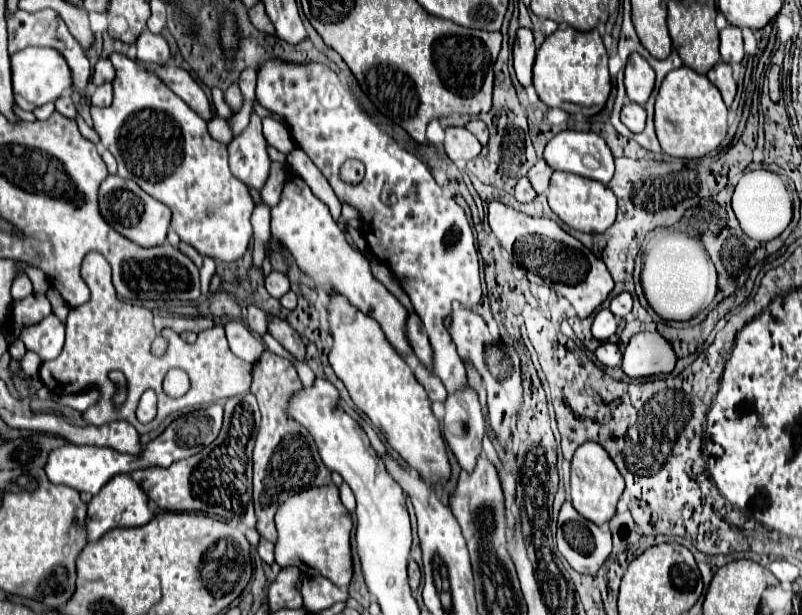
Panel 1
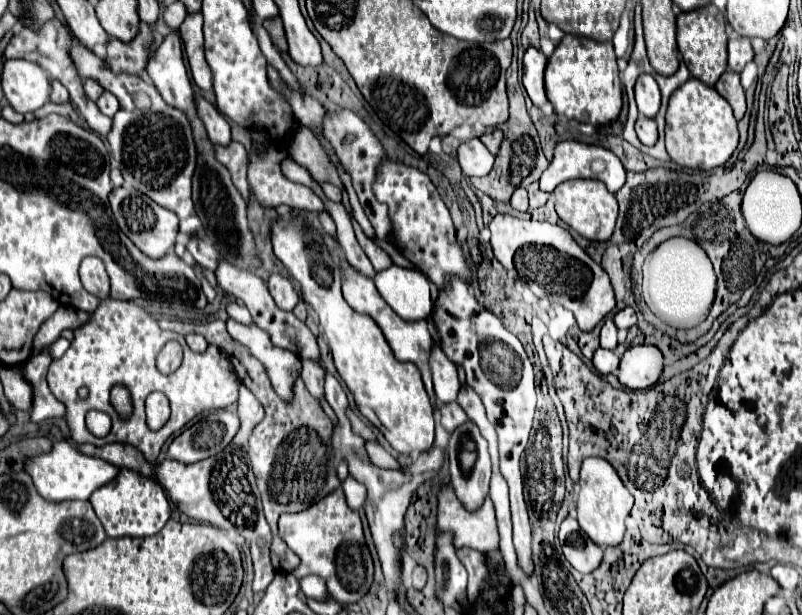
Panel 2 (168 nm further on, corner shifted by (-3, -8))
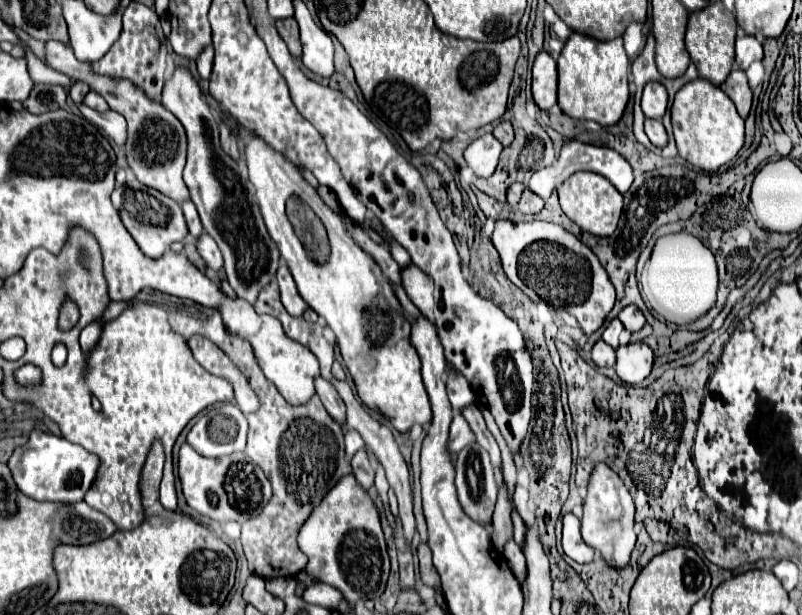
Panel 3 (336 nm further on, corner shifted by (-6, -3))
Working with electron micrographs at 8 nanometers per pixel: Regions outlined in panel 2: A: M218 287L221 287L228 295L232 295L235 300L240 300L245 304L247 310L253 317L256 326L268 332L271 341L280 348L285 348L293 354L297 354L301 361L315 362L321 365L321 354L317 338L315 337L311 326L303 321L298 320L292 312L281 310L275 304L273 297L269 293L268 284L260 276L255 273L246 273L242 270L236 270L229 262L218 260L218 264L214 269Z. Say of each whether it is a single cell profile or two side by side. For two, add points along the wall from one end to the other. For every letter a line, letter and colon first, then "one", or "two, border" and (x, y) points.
A: one

